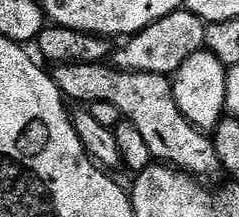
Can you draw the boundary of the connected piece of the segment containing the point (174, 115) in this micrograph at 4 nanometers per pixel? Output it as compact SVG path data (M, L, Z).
M109 62L58 64L51 75L66 101L78 100L81 106L111 103L117 108L120 115L143 134L143 142L147 142L147 150L154 161L168 162L190 174L218 171L217 151L212 139L183 118L183 110L179 110L175 102L170 77L150 72L126 72Z

